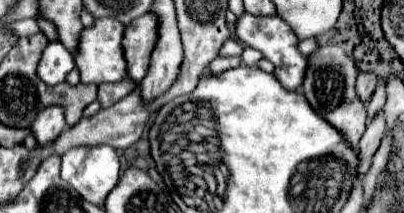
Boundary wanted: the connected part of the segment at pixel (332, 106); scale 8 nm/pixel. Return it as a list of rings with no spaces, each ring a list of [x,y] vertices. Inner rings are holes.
[[[321,46],[317,52],[309,56],[309,68],[301,86],[305,98],[311,102],[311,108],[317,110],[321,118],[331,122],[331,126],[343,134],[345,144],[351,148],[357,148],[357,142],[365,132],[365,120],[367,120],[365,104],[369,102],[369,98],[377,88],[377,78],[373,74],[367,72],[361,72],[359,76],[357,74],[359,72],[355,68],[355,60],[347,56],[339,46]],[[355,78],[357,78],[357,86],[355,86]],[[357,96],[365,104],[361,104]]]

